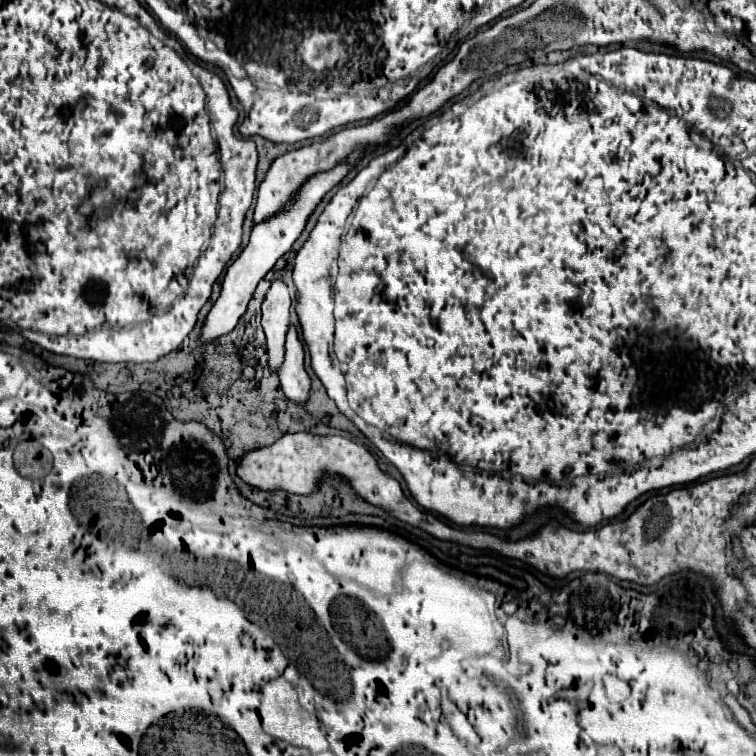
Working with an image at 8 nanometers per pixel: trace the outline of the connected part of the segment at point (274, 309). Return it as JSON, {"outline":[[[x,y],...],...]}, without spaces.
{"outline":[[[275,280],[265,296],[263,302],[263,330],[267,336],[267,354],[269,354],[269,368],[277,374],[281,368],[281,360],[285,356],[285,332],[289,332],[289,308],[291,296],[287,284]]]}

